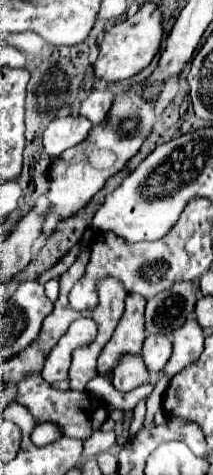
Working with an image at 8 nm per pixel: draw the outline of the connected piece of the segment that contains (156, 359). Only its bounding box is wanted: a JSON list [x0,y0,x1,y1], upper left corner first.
[143,333,171,371]

